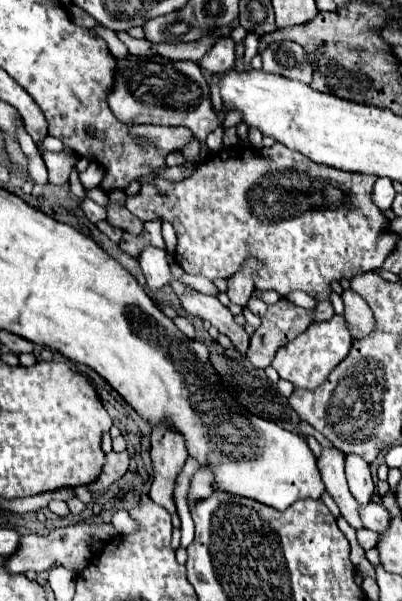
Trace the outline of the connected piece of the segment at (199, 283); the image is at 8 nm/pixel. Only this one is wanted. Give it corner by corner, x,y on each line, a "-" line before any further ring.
183,274
179,280
181,280
185,286
191,286
191,288
195,288
195,290
199,290
199,292
205,292
205,294
217,296
217,292
219,292
219,290
213,286
213,282
205,280
205,278
197,278
197,276
191,276
191,274

